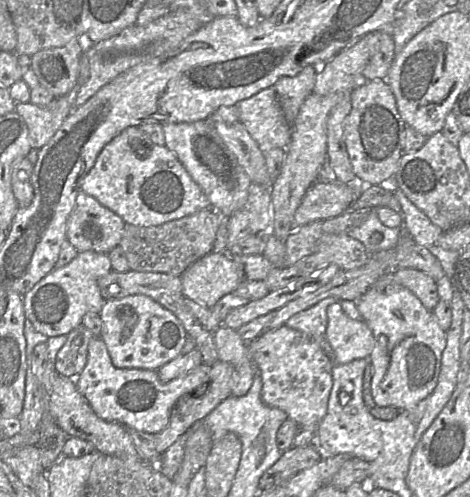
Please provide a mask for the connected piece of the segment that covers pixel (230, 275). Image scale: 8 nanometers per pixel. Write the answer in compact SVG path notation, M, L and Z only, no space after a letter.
M209 252L181 275L182 293L207 308L241 283L239 268L229 253Z

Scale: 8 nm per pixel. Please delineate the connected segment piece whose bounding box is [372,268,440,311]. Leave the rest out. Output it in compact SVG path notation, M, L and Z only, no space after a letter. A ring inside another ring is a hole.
M413 268L397 269L384 275L372 285L372 288L382 294L391 294L400 287L410 290L430 311L433 311L440 299L436 281Z

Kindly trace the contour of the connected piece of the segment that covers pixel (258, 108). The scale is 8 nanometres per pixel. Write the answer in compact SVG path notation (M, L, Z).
M272 87L242 100L238 109L240 123L262 150L288 147L291 125L285 119Z

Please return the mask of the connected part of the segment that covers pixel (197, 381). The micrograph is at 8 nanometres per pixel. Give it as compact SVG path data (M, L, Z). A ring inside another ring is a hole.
M94 337L88 344L86 365L75 380L78 391L99 418L138 431L157 434L168 426L172 409L179 405L179 401L188 401L204 390L204 386L209 383L211 367L202 362L186 374L162 382L155 370L115 367L105 342Z

